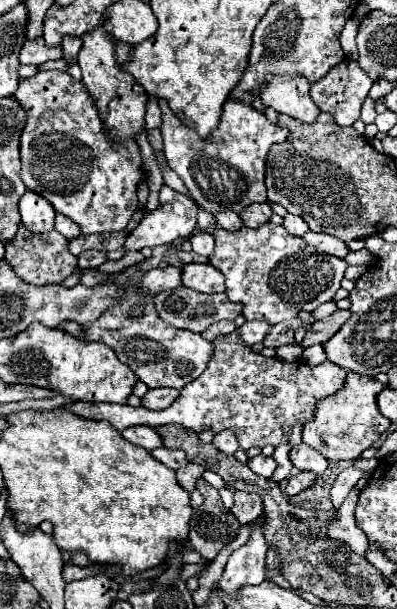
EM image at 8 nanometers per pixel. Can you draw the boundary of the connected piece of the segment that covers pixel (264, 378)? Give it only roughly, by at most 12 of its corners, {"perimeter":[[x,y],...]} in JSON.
{"perimeter":[[216,338],[166,410],[76,402],[124,428],[230,428],[240,448],[300,444],[348,370]]}

